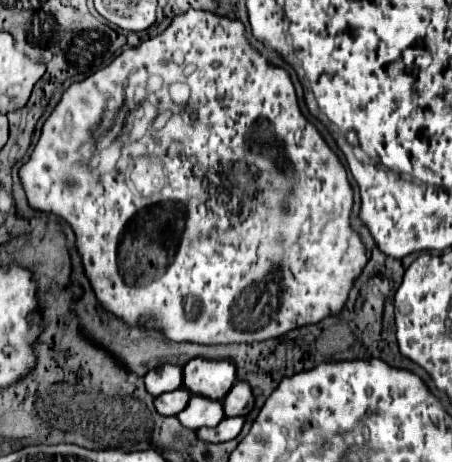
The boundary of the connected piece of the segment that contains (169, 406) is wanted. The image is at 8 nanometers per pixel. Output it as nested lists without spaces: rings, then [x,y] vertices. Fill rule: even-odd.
[[[181,386],[179,390],[165,392],[165,394],[157,396],[155,406],[157,406],[157,412],[163,416],[177,416],[187,406],[189,398],[191,398],[189,390],[185,390],[185,386]]]

